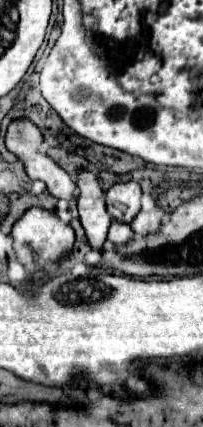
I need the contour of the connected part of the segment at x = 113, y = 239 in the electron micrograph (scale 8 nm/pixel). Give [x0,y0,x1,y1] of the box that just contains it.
[107,220,133,246]

